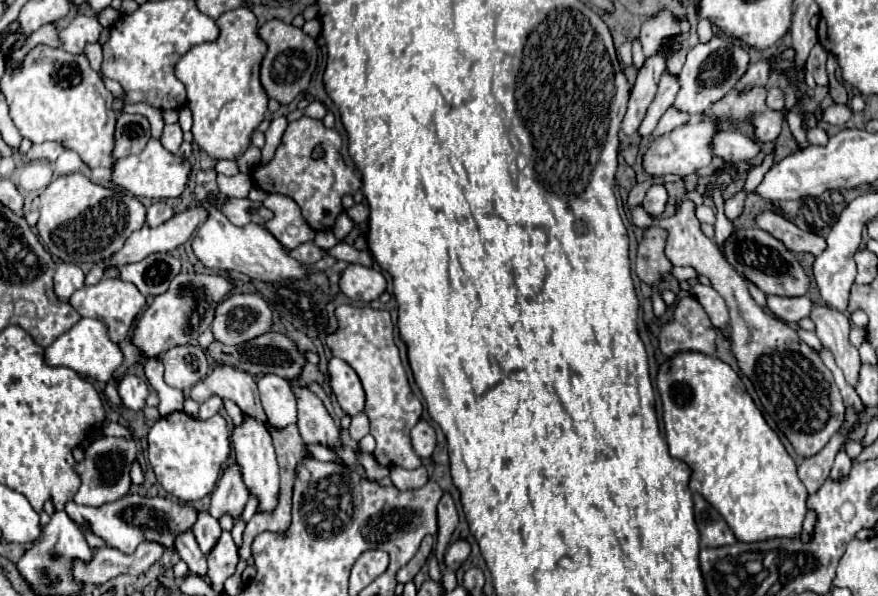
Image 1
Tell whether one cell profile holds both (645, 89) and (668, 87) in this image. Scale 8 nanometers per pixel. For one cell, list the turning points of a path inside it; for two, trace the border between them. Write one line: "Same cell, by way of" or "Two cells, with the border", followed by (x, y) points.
Two cells, with the border (635, 137), (645, 118), (649, 105), (655, 98), (664, 73)

